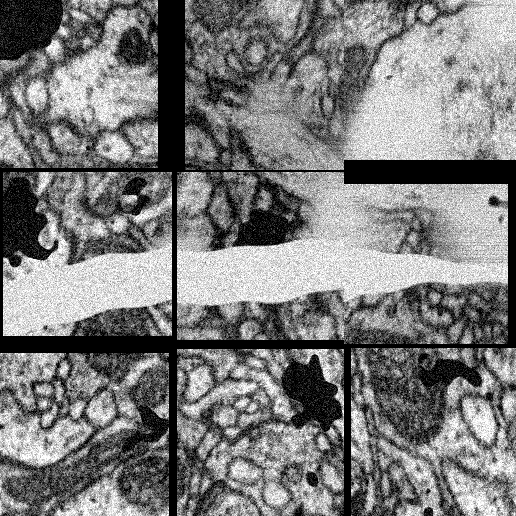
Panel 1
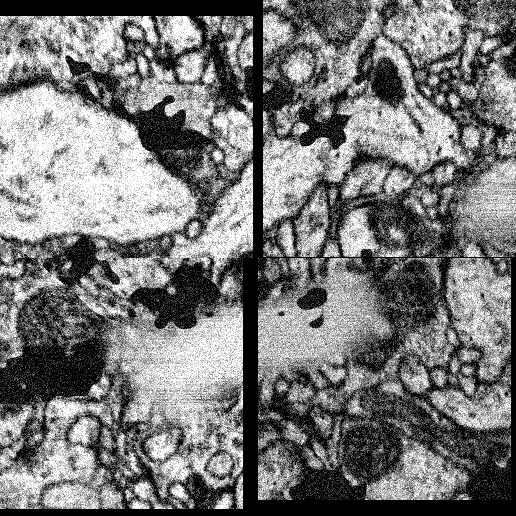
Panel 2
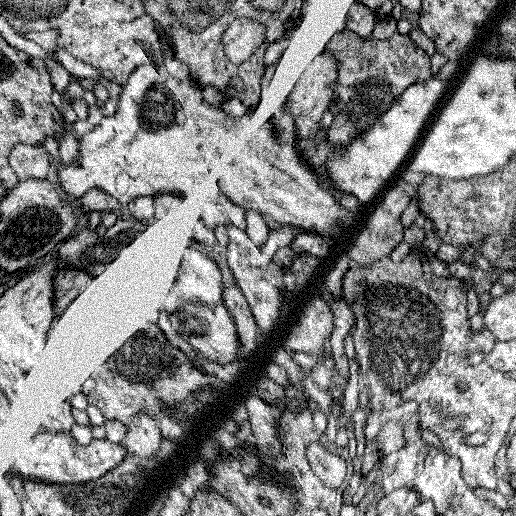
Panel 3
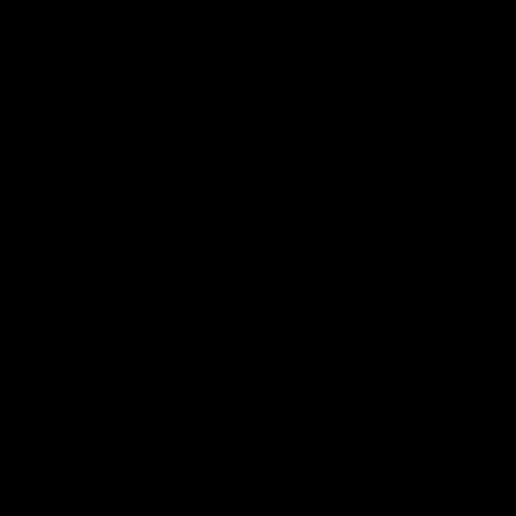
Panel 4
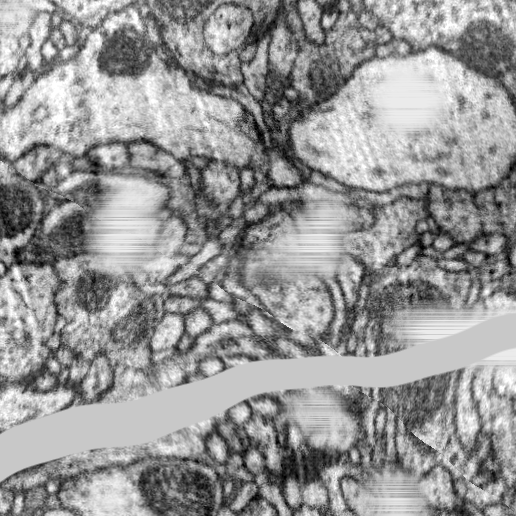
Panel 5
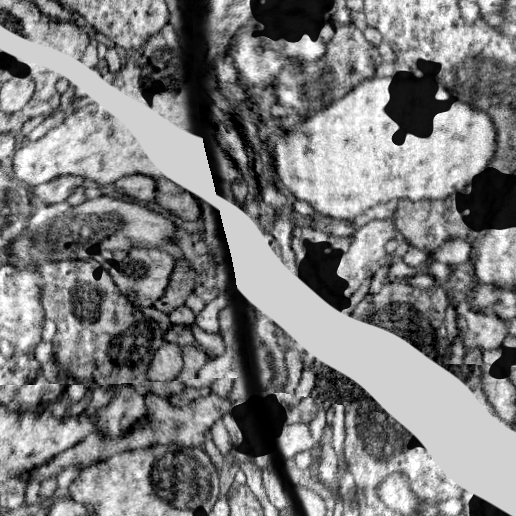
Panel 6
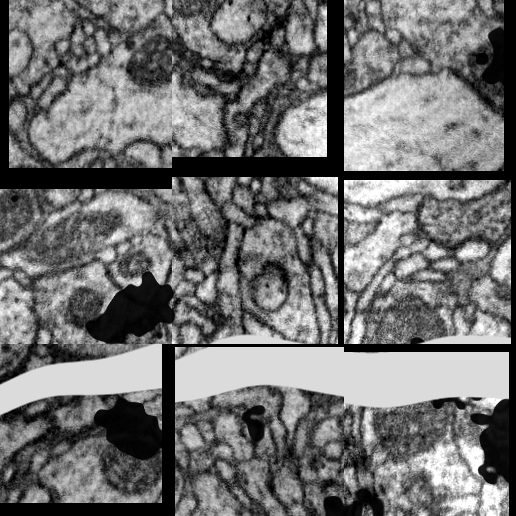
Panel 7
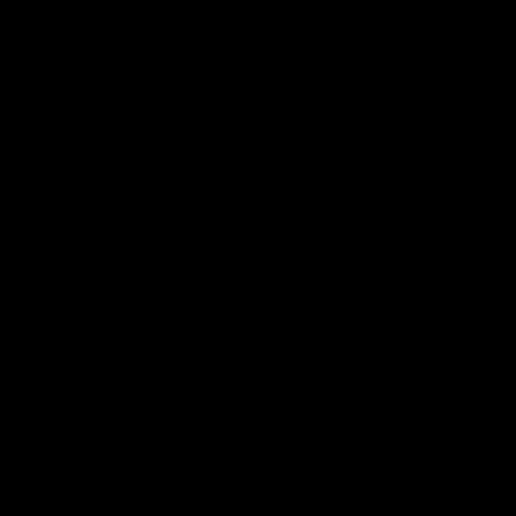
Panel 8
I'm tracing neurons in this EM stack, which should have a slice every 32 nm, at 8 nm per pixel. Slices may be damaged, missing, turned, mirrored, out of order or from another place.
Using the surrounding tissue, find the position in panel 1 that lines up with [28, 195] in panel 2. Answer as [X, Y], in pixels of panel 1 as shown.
[469, 120]

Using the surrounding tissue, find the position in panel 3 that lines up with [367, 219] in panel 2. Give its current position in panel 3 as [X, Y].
[189, 261]

